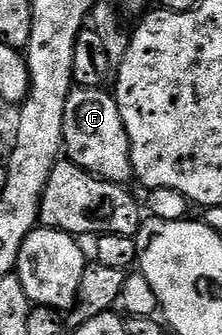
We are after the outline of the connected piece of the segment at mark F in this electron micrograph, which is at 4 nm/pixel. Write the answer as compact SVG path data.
M76 87L69 94L63 123L66 159L87 172L114 184L126 185L132 179L131 143L114 95L103 88Z

